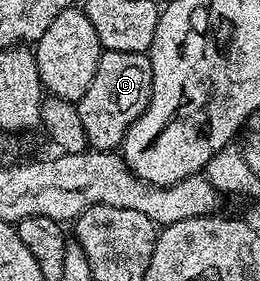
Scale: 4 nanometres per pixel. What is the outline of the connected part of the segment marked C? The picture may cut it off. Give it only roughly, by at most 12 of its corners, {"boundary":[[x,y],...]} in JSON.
{"boundary":[[101,51],[76,104],[89,149],[119,149],[148,108],[145,53]]}

